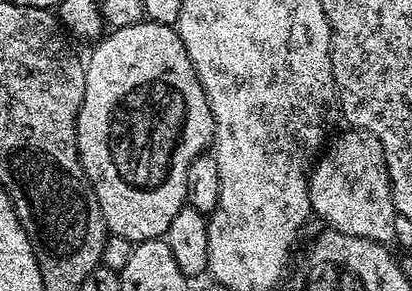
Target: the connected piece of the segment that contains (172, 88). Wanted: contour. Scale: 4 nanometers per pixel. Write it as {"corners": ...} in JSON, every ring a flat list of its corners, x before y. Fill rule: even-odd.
{"corners":[[145,19,141,23,133,23,133,27,110,30,94,42,93,48,95,50,92,51,91,58,86,58,85,61,85,99,75,120,79,161,83,164,85,175,97,195,97,203,101,207,101,215,107,228,114,236,124,237,133,243,160,240,166,234,169,223,173,223,173,215,177,215,177,211,181,211,181,207,187,201,187,176,193,159,202,155,212,144,215,135,215,120,207,96,201,87,201,79,197,79,197,71,189,59,189,51,185,51,185,43,181,43,178,28]]}

